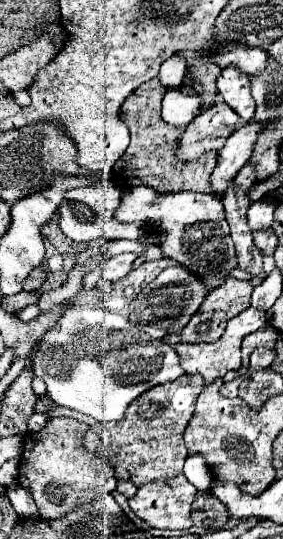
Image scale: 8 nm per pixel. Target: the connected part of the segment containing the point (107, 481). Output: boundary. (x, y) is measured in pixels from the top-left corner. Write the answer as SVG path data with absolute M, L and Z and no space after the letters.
M51 418L43 430L25 436L17 482L27 492L31 492L39 514L45 520L63 518L67 512L79 508L81 504L117 488L113 468L103 466L103 462L95 462L95 458L83 450L83 436L87 430L89 426L75 418Z

